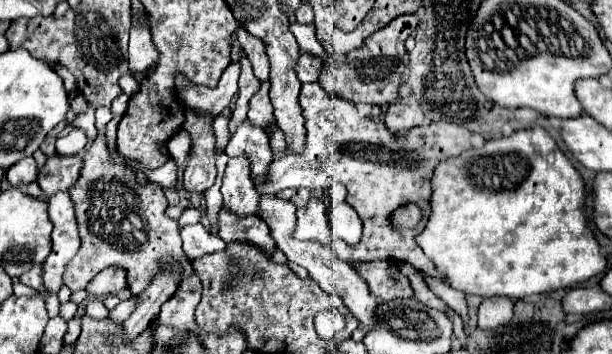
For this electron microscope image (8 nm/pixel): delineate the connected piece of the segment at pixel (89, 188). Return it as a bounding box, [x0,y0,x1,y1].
[63,108,194,294]

